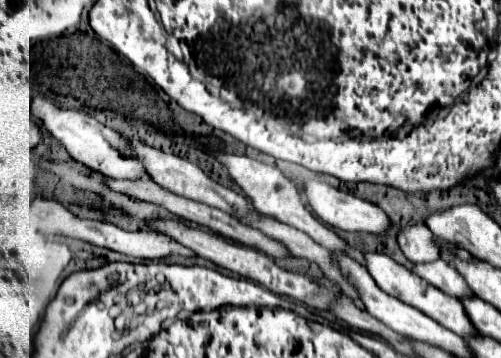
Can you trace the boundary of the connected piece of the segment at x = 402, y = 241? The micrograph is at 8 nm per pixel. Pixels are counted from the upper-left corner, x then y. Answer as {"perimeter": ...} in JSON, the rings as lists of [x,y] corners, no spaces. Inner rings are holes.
{"perimeter":[[[410,223],[400,229],[398,245],[412,263],[426,263],[438,259],[436,237],[424,223]]]}

